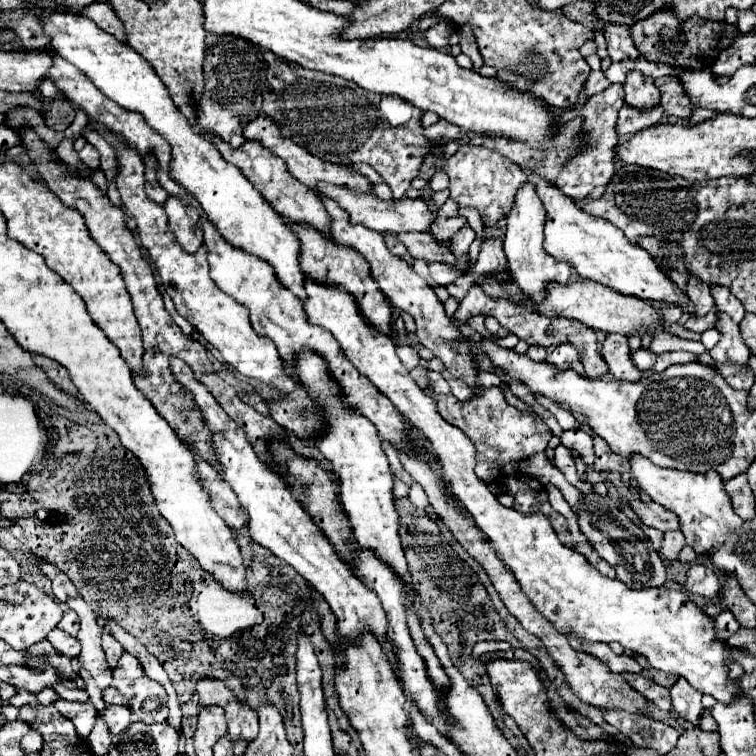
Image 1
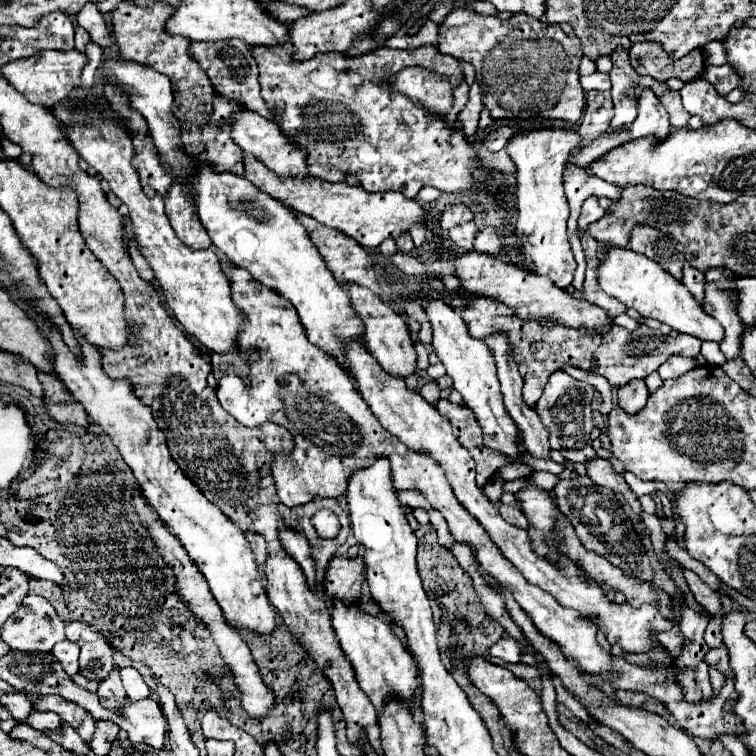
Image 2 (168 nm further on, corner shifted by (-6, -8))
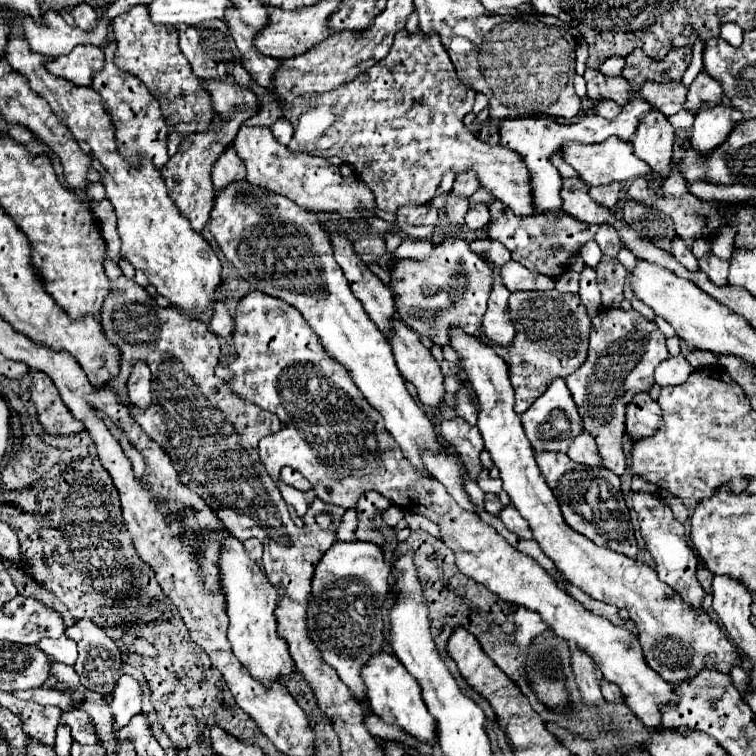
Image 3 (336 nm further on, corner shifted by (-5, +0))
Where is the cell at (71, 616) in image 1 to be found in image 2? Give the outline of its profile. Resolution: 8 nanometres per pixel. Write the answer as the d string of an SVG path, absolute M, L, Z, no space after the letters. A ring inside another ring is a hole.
M77 621L67 623L67 639L81 647L81 673L89 679L103 679L113 667L113 651L107 639L97 627L83 625Z

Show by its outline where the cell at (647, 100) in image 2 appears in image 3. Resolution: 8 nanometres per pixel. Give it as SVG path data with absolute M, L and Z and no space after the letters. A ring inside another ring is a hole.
M652 109L642 117L630 143L634 145L634 155L646 161L652 169L648 175L644 175L644 179L648 179L648 185L652 185L658 195L662 195L660 183L664 183L664 179L668 179L672 173L674 127L668 123L666 115Z

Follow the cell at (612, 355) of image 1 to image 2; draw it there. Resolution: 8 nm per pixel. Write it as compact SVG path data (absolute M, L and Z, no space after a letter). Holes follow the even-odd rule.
M633 379L633 383L625 383L625 387L619 387L619 403L627 413L637 413L639 409L643 409L647 397L647 385L641 379Z

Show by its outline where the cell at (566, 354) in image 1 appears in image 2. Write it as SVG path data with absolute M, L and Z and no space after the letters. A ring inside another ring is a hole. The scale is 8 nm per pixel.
M555 371L549 377L549 383L545 385L545 391L541 399L537 401L537 415L541 417L543 425L549 429L549 441L551 447L557 451L569 451L569 449L581 449L583 461L589 463L589 459L595 459L595 451L591 447L589 433L593 429L591 421L591 401L593 401L595 389L583 381L573 379L565 371Z

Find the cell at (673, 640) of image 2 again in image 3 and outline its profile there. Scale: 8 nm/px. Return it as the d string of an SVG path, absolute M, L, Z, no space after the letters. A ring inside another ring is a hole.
M456 327L450 329L450 337L450 345L460 355L458 365L466 371L468 383L472 383L480 399L482 409L478 413L478 429L494 465L500 469L504 491L510 495L518 513L528 521L540 549L556 563L560 573L592 599L618 609L628 609L630 619L636 623L638 641L642 645L646 663L670 685L678 687L684 683L684 679L692 679L696 671L702 671L702 667L714 667L726 675L730 675L732 667L740 667L740 653L728 635L722 633L720 625L708 617L702 607L700 611L688 607L680 595L662 583L656 571L646 563L624 557L622 553L614 553L606 547L598 547L564 523L556 497L546 487L546 481L534 461L534 453L528 437L524 435L520 417L514 413L514 389L508 379L506 361L498 357L490 345L484 345L478 337L466 335Z

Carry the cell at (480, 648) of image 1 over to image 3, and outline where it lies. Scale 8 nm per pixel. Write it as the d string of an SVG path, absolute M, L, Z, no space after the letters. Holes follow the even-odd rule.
M516 607L516 611L514 611L514 623L516 623L514 637L516 637L516 645L520 649L530 647L532 645L532 639L536 635L540 635L542 631L546 631L546 627L548 627L540 619L538 613L532 613L532 611L524 609L524 607Z

